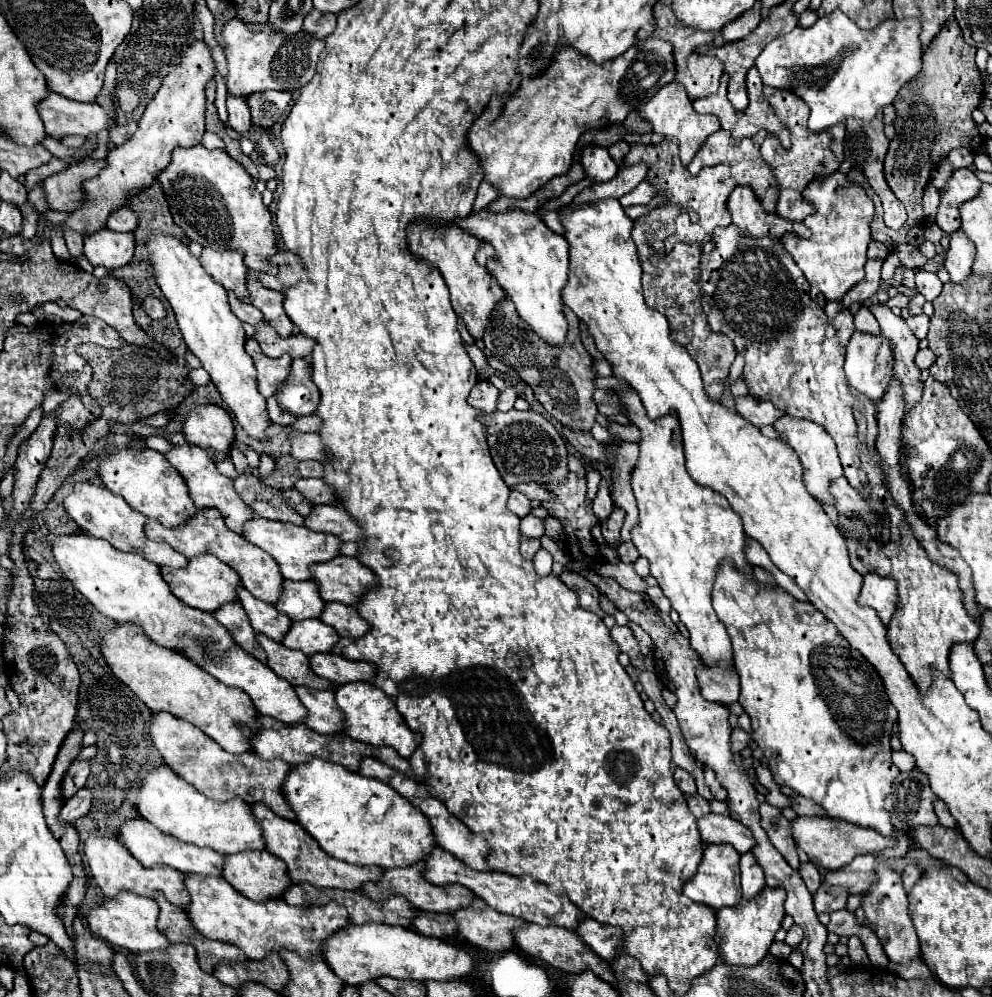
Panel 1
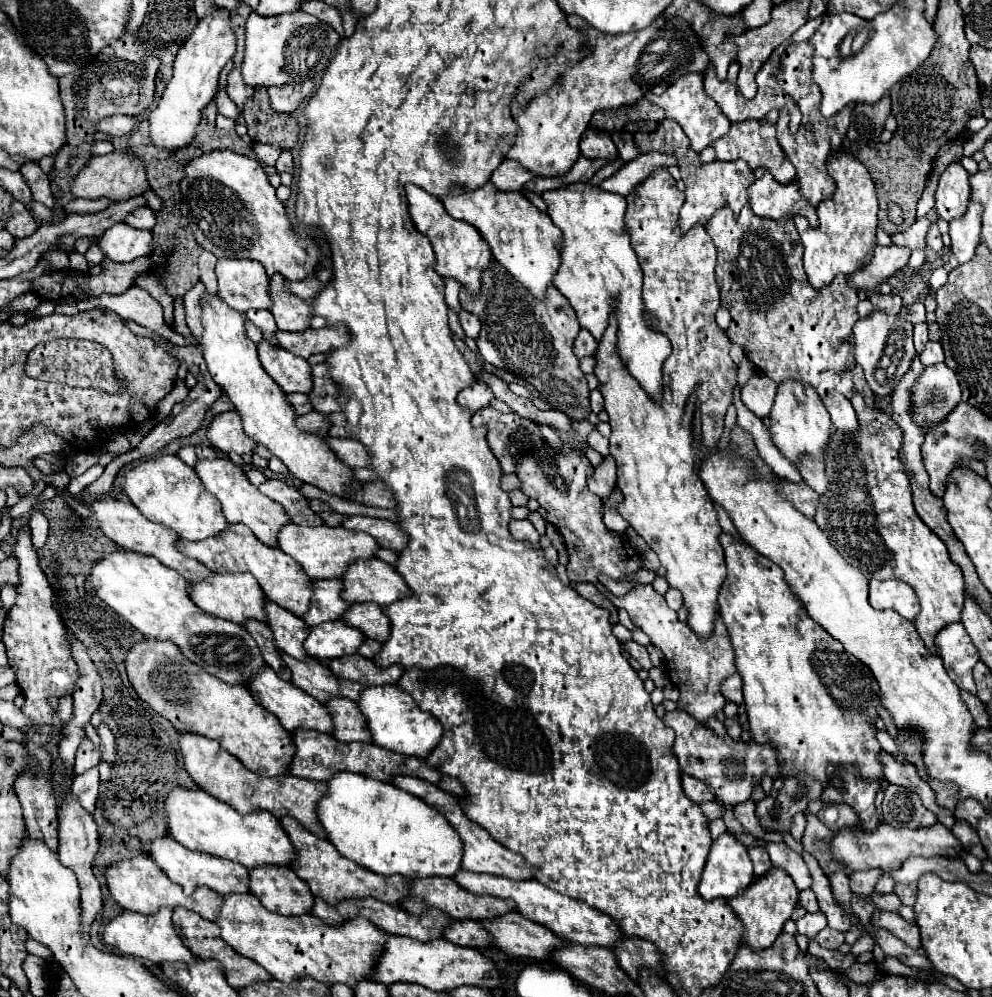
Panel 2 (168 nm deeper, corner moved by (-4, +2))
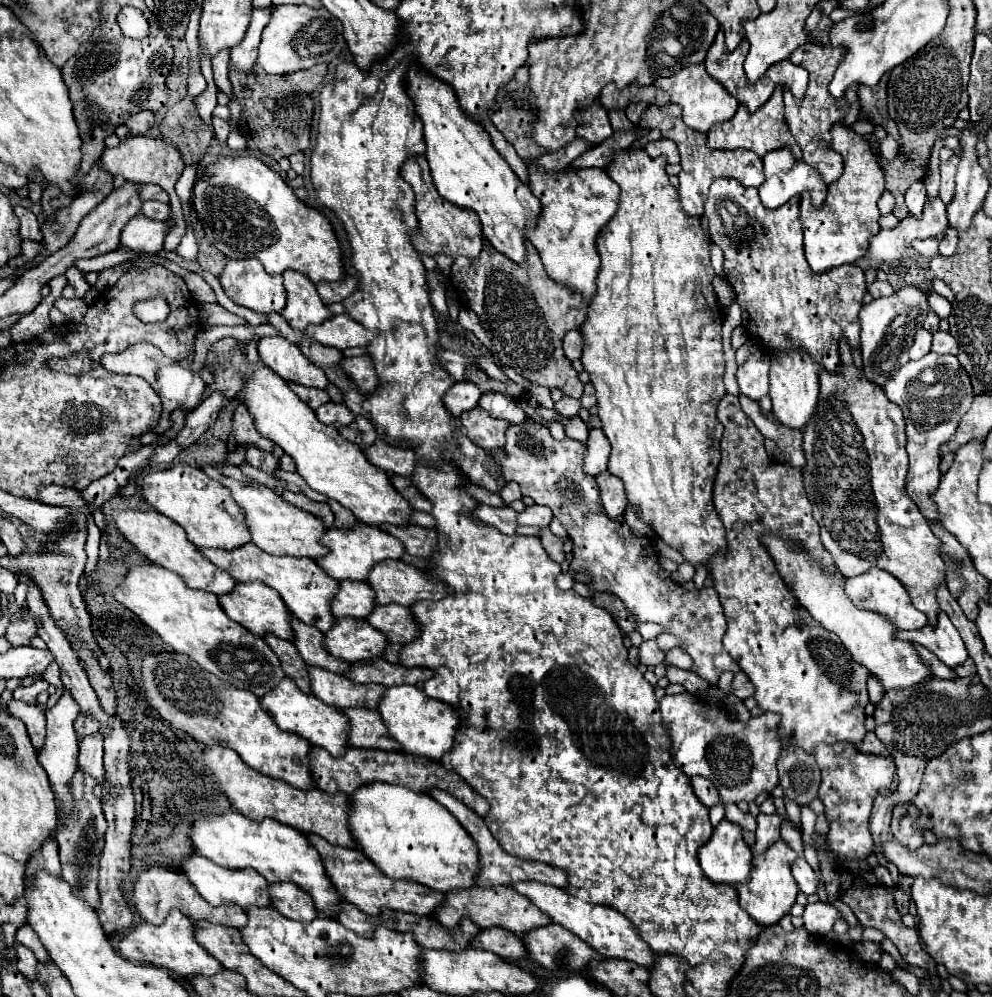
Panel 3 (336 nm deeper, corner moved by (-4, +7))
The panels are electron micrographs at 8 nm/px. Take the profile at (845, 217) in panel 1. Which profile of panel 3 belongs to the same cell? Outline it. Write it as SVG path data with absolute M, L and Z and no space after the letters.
M836 123L830 133L832 133L832 147L844 157L844 173L838 181L834 181L828 187L828 197L822 203L822 207L812 205L809 193L803 193L800 201L800 219L804 225L804 251L806 251L806 259L812 267L812 271L816 271L816 273L822 273L830 267L838 267L838 265L854 263L856 259L862 259L866 255L868 245L870 245L870 239L880 231L880 227L878 227L880 211L876 207L876 201L880 199L880 195L884 191L884 171L880 167L880 161L874 153L870 139L854 133L850 127L846 127L842 123Z

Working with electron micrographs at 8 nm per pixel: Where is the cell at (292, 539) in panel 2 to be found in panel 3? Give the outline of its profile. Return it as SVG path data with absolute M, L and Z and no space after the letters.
M356 525L354 529L328 529L322 537L322 545L330 549L330 553L322 559L318 559L318 565L334 579L338 581L366 581L372 567L384 559L400 559L406 551L400 539L392 537L390 533L378 529L378 527L368 527L368 525Z

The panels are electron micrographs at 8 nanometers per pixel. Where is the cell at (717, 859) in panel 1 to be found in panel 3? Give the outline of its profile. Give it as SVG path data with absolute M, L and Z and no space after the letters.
M722 819L706 845L698 851L698 861L706 877L714 883L742 883L748 877L752 851L742 839L742 829Z

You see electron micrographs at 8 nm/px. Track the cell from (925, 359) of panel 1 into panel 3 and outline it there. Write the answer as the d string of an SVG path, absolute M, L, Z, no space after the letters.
M938 331L938 333L934 333L932 351L934 351L934 353L940 353L940 355L944 355L944 353L956 355L956 353L958 353L958 343L956 343L956 339L954 339L950 333Z

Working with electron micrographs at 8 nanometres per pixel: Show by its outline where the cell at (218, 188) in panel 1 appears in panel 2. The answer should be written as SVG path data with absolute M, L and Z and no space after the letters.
M212 150L208 154L192 158L186 164L184 178L178 186L180 186L180 196L182 196L180 212L184 218L188 218L192 234L204 250L212 252L218 258L232 256L232 258L258 260L266 268L268 276L280 272L286 280L302 280L314 272L318 264L318 248L310 238L298 236L290 228L286 208L276 198L276 190L270 186L268 176L258 160L234 154L230 150Z

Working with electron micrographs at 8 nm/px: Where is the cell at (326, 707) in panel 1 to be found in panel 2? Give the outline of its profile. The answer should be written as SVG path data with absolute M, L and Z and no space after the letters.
M330 698L326 708L332 716L334 730L332 736L340 742L370 742L370 730L366 726L366 718L358 714L358 706L346 698Z

